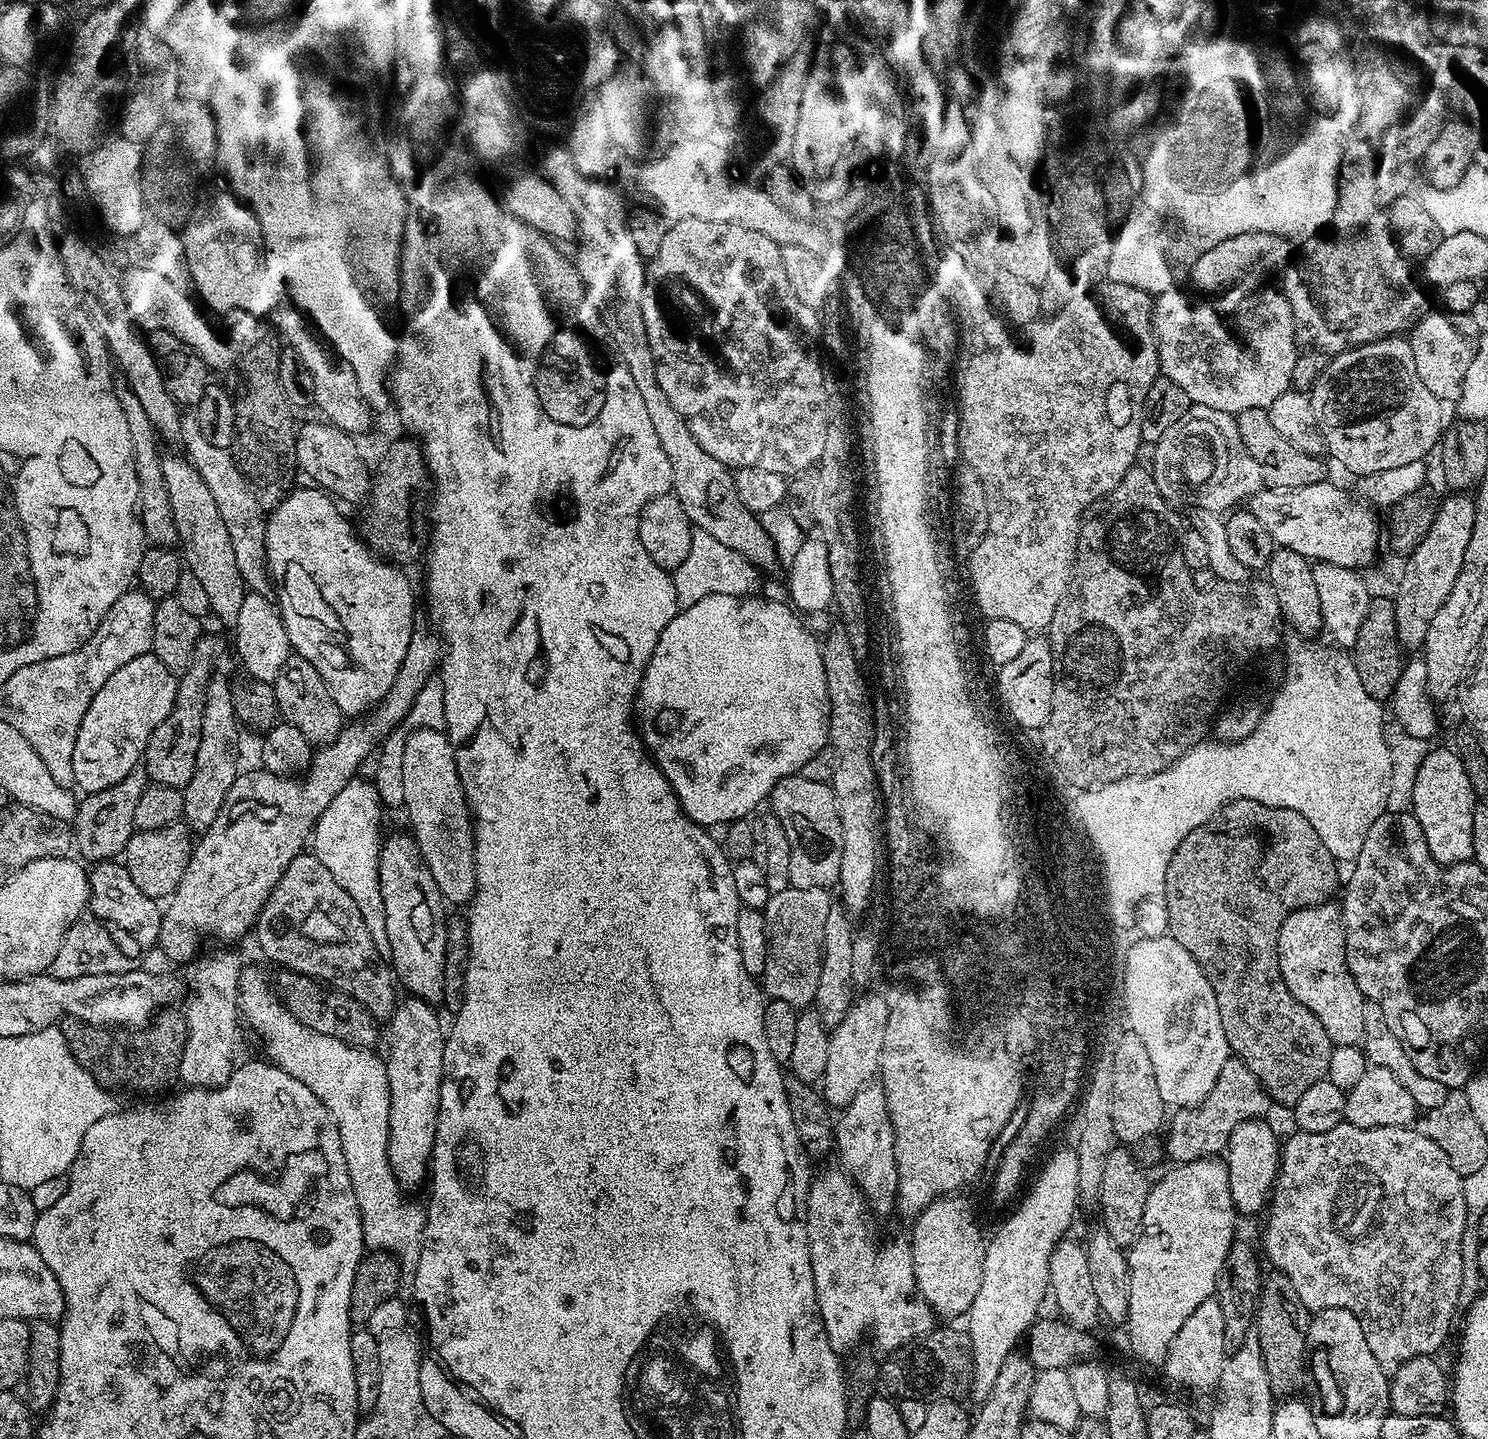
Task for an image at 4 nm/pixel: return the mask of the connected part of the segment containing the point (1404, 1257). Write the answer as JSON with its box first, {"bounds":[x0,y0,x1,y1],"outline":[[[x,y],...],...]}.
{"bounds":[1263,1122,1468,1370],"outline":[[[1345,1122],[1345,1123],[1343,1123],[1343,1124],[1339,1124],[1339,1125],[1338,1125],[1338,1126],[1334,1126],[1334,1130],[1322,1130],[1322,1134],[1310,1134],[1310,1133],[1309,1133],[1309,1132],[1302,1132],[1302,1131],[1299,1131],[1299,1130],[1296,1130],[1296,1131],[1293,1131],[1293,1133],[1294,1133],[1294,1134],[1293,1134],[1293,1136],[1292,1136],[1292,1137],[1290,1137],[1290,1138],[1289,1138],[1289,1140],[1287,1140],[1287,1139],[1285,1139],[1285,1140],[1284,1140],[1284,1141],[1283,1141],[1283,1144],[1282,1144],[1282,1151],[1281,1151],[1281,1153],[1280,1153],[1280,1172],[1279,1172],[1279,1173],[1278,1173],[1278,1175],[1277,1175],[1277,1176],[1276,1176],[1276,1183],[1275,1183],[1275,1185],[1274,1185],[1274,1187],[1273,1187],[1273,1189],[1272,1189],[1272,1195],[1271,1195],[1271,1197],[1270,1197],[1270,1199],[1269,1199],[1269,1202],[1268,1202],[1268,1206],[1267,1206],[1267,1209],[1266,1209],[1266,1217],[1267,1217],[1267,1216],[1268,1216],[1268,1221],[1266,1221],[1266,1222],[1265,1222],[1265,1224],[1264,1224],[1264,1252],[1265,1252],[1265,1253],[1264,1253],[1264,1252],[1263,1252],[1263,1255],[1264,1255],[1264,1256],[1265,1256],[1265,1257],[1266,1257],[1266,1260],[1267,1260],[1267,1256],[1266,1256],[1266,1255],[1268,1255],[1268,1260],[1269,1260],[1269,1262],[1270,1262],[1270,1263],[1272,1263],[1272,1265],[1271,1265],[1271,1267],[1272,1267],[1272,1268],[1273,1268],[1273,1269],[1275,1269],[1275,1271],[1278,1271],[1278,1272],[1281,1272],[1281,1273],[1282,1273],[1282,1274],[1286,1274],[1286,1278],[1290,1278],[1290,1283],[1292,1283],[1292,1284],[1293,1284],[1293,1285],[1294,1285],[1294,1290],[1298,1290],[1298,1298],[1302,1298],[1302,1302],[1303,1302],[1303,1303],[1304,1303],[1304,1305],[1306,1305],[1306,1307],[1307,1307],[1307,1308],[1308,1308],[1308,1310],[1309,1310],[1309,1313],[1312,1313],[1312,1314],[1315,1314],[1315,1313],[1317,1313],[1317,1312],[1321,1312],[1321,1311],[1322,1311],[1322,1310],[1326,1310],[1326,1309],[1327,1309],[1327,1308],[1345,1308],[1345,1309],[1346,1309],[1346,1310],[1350,1310],[1350,1314],[1354,1314],[1354,1318],[1358,1318],[1358,1322],[1362,1322],[1362,1334],[1366,1334],[1366,1342],[1367,1342],[1367,1344],[1369,1344],[1369,1345],[1370,1345],[1370,1350],[1371,1350],[1371,1351],[1372,1351],[1372,1352],[1373,1352],[1373,1354],[1374,1354],[1374,1358],[1378,1358],[1378,1362],[1379,1362],[1379,1363],[1380,1363],[1380,1364],[1381,1364],[1381,1366],[1383,1366],[1383,1367],[1384,1367],[1384,1369],[1385,1369],[1385,1370],[1394,1370],[1394,1369],[1396,1369],[1396,1368],[1397,1368],[1397,1367],[1398,1367],[1398,1366],[1399,1366],[1399,1364],[1405,1364],[1405,1363],[1406,1363],[1406,1362],[1410,1362],[1410,1358],[1418,1358],[1418,1357],[1419,1357],[1419,1356],[1431,1356],[1431,1355],[1433,1355],[1433,1354],[1436,1354],[1436,1353],[1439,1353],[1439,1351],[1438,1351],[1438,1350],[1439,1350],[1439,1348],[1440,1348],[1440,1347],[1442,1347],[1442,1346],[1443,1346],[1443,1344],[1444,1344],[1444,1339],[1446,1339],[1446,1338],[1447,1338],[1447,1336],[1448,1336],[1448,1331],[1450,1331],[1450,1330],[1451,1330],[1451,1328],[1452,1328],[1452,1318],[1453,1318],[1453,1317],[1454,1317],[1454,1316],[1455,1316],[1455,1314],[1458,1314],[1458,1309],[1459,1309],[1459,1302],[1458,1302],[1458,1292],[1459,1292],[1459,1290],[1460,1290],[1460,1287],[1461,1287],[1461,1285],[1462,1285],[1462,1253],[1461,1253],[1461,1243],[1462,1243],[1462,1236],[1463,1236],[1463,1235],[1464,1235],[1464,1231],[1465,1231],[1465,1230],[1466,1230],[1466,1224],[1467,1224],[1467,1220],[1468,1220],[1468,1211],[1467,1211],[1467,1210],[1466,1210],[1466,1194],[1465,1194],[1465,1193],[1464,1193],[1464,1177],[1462,1177],[1462,1176],[1460,1176],[1460,1175],[1459,1175],[1459,1174],[1458,1174],[1458,1170],[1454,1170],[1454,1166],[1450,1166],[1450,1158],[1446,1158],[1446,1153],[1445,1153],[1445,1152],[1444,1152],[1444,1151],[1443,1151],[1443,1150],[1442,1150],[1442,1149],[1441,1149],[1441,1148],[1440,1148],[1440,1147],[1438,1147],[1438,1142],[1434,1142],[1434,1141],[1433,1141],[1433,1140],[1431,1140],[1431,1139],[1430,1139],[1430,1138],[1429,1138],[1429,1137],[1428,1137],[1428,1135],[1426,1135],[1426,1134],[1425,1134],[1425,1133],[1424,1133],[1424,1132],[1423,1132],[1423,1131],[1422,1131],[1422,1130],[1421,1130],[1421,1129],[1420,1129],[1420,1128],[1419,1128],[1419,1127],[1416,1127],[1416,1126],[1409,1126],[1409,1127],[1407,1127],[1407,1128],[1403,1128],[1403,1127],[1402,1127],[1402,1126],[1374,1126],[1374,1127],[1373,1127],[1373,1128],[1359,1128],[1359,1127],[1358,1127],[1358,1126],[1354,1126],[1354,1125],[1353,1125],[1353,1124],[1350,1124],[1350,1123],[1347,1123],[1347,1122]]]}

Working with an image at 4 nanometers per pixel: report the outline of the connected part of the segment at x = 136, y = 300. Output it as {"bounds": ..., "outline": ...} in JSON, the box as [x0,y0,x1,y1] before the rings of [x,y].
{"bounds":[120,266,234,373],"outline":[[[128,266],[122,272],[120,285],[122,298],[126,298],[126,310],[130,310],[130,318],[134,318],[136,325],[145,333],[166,330],[166,334],[182,338],[182,342],[186,342],[186,346],[190,346],[190,350],[194,350],[194,354],[198,354],[198,358],[202,358],[202,362],[213,373],[233,371],[234,361],[230,346],[217,329],[216,332],[212,329],[211,322],[203,316],[205,313],[201,305],[191,295],[188,297],[181,285],[169,282],[155,270],[142,270],[135,266]]]}

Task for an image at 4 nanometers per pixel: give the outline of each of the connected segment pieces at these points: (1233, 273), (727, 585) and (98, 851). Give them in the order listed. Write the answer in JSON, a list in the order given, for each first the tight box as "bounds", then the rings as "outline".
[{"bounds":[1190,232,1294,294],"outline":[[[1247,232],[1246,234],[1238,234],[1234,238],[1226,238],[1226,242],[1218,242],[1218,246],[1214,246],[1214,250],[1206,250],[1206,254],[1202,254],[1202,258],[1198,258],[1198,262],[1194,262],[1194,266],[1190,269],[1190,281],[1196,288],[1201,288],[1201,293],[1212,294],[1208,292],[1220,292],[1223,288],[1232,288],[1235,284],[1248,284],[1251,280],[1264,280],[1267,276],[1279,273],[1288,267],[1294,256],[1293,245],[1285,236],[1278,234],[1270,234],[1269,232]]]},{"bounds":[671,531,761,608],"outline":[[[693,531],[690,542],[690,554],[671,573],[676,591],[676,602],[680,608],[694,606],[694,602],[702,602],[710,594],[734,594],[735,596],[751,596],[759,593],[761,569],[751,564],[741,552],[730,550],[730,546],[722,546],[714,534]]]},{"bounds":[74,766,150,862],"outline":[[[137,766],[114,786],[106,790],[87,793],[76,805],[74,821],[74,848],[85,861],[108,862],[119,857],[124,851],[126,842],[130,842],[134,831],[134,809],[138,798],[142,798],[142,790],[148,788],[150,781],[148,772],[142,766]]]}]

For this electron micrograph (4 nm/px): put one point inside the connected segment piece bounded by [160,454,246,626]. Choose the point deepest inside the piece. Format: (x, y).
(207, 553)

